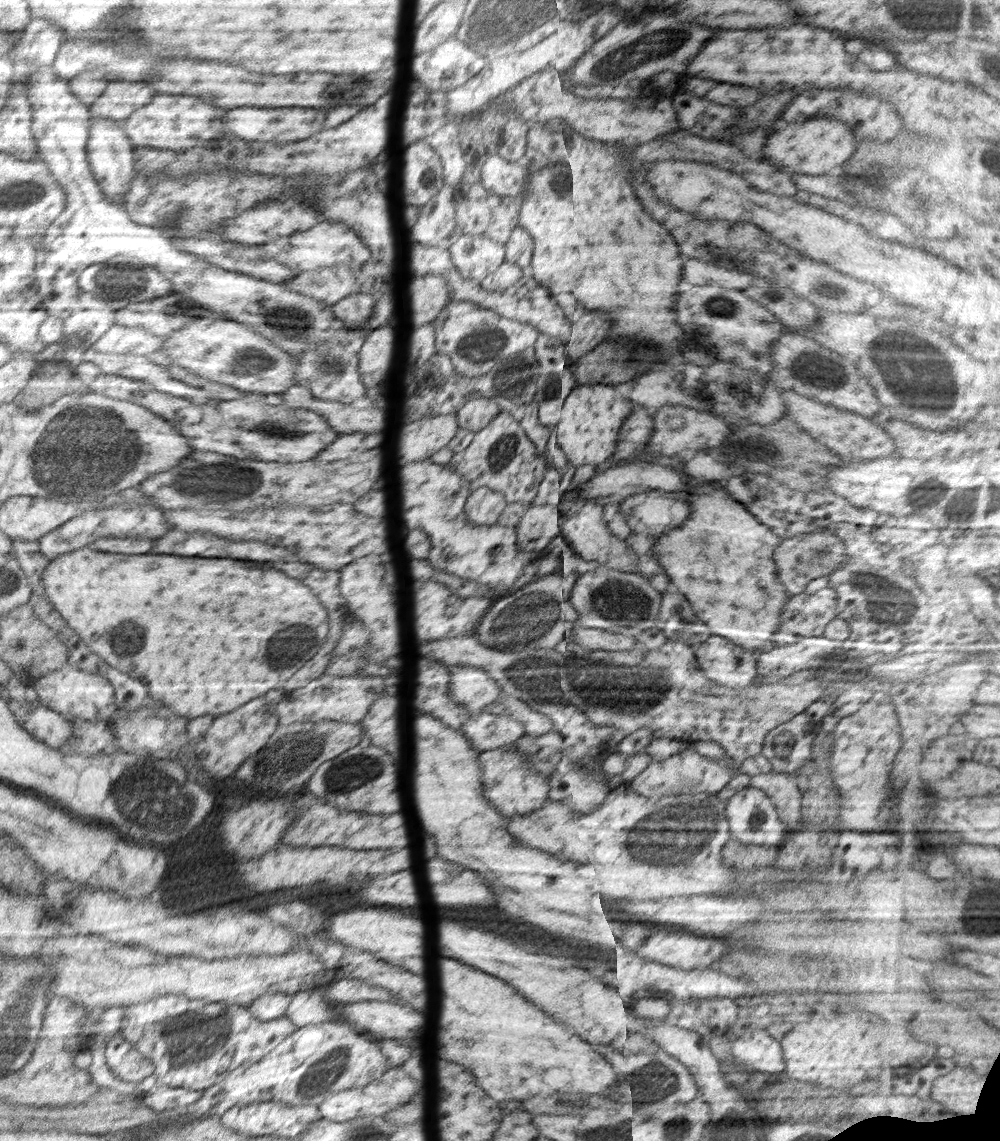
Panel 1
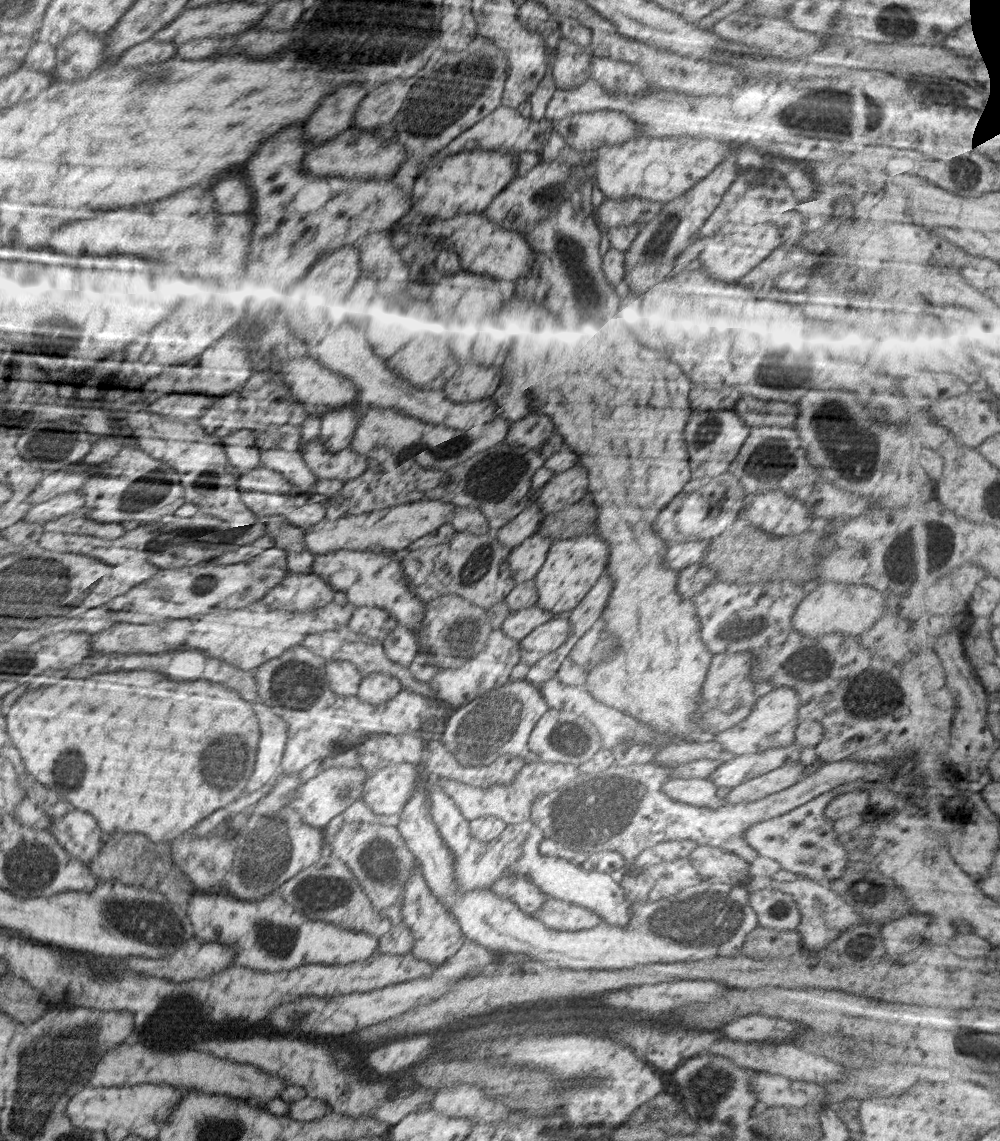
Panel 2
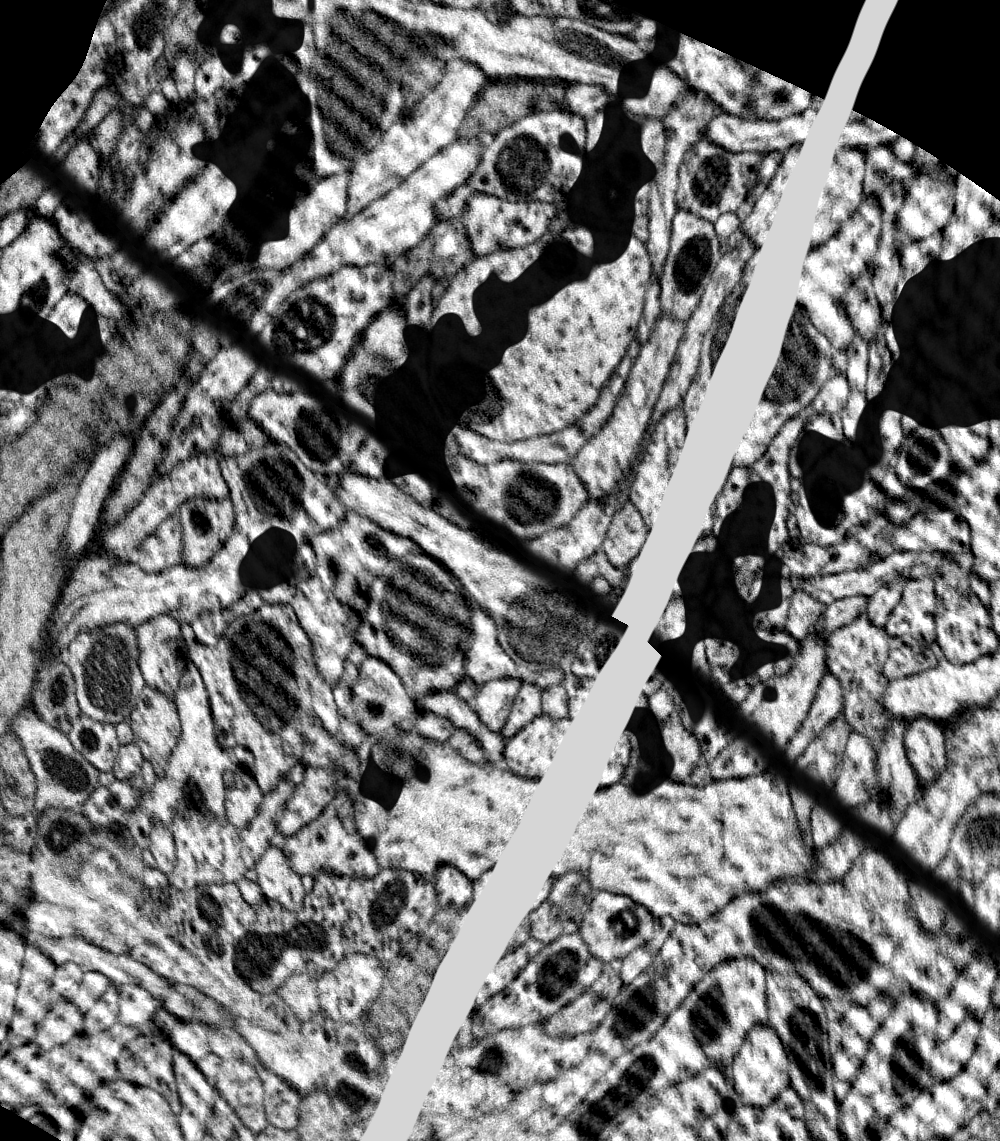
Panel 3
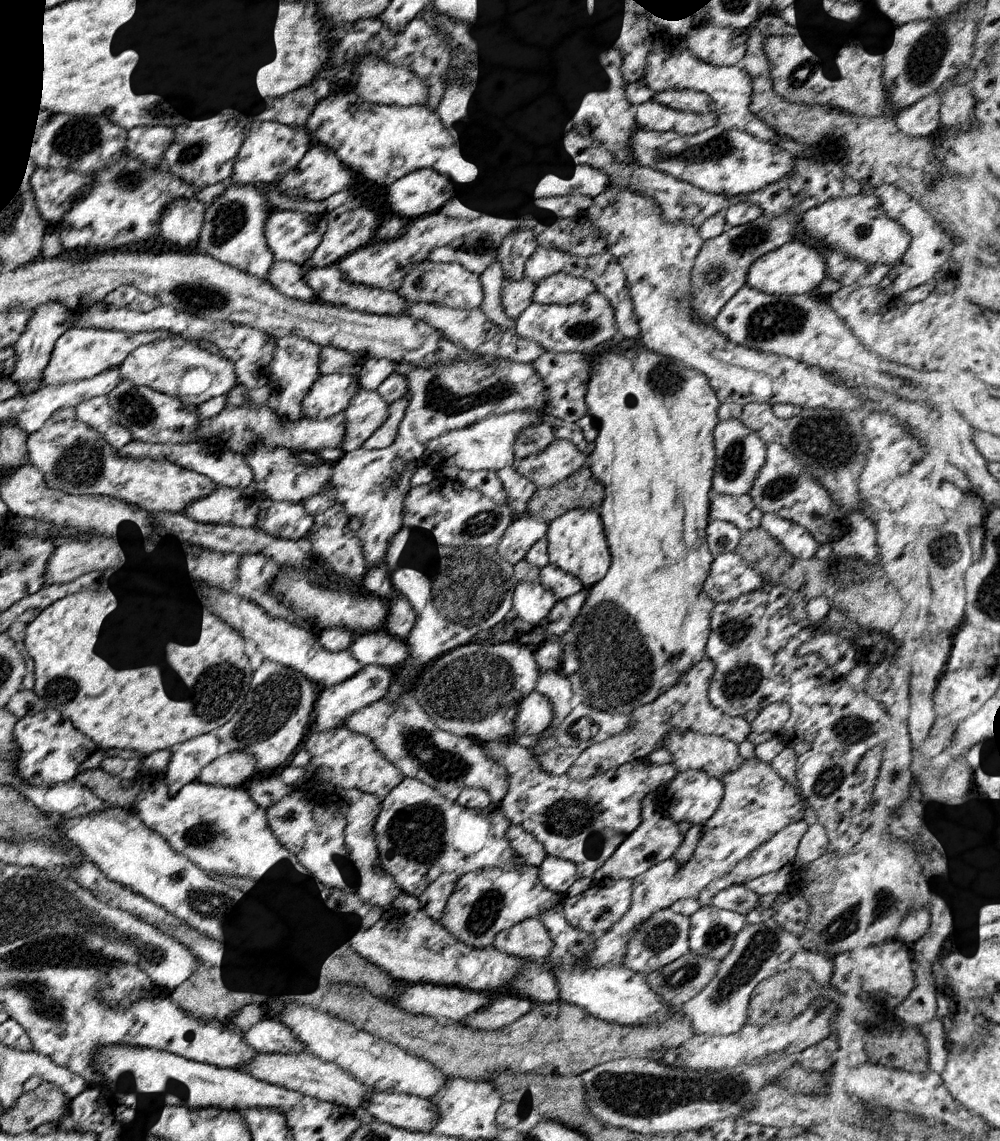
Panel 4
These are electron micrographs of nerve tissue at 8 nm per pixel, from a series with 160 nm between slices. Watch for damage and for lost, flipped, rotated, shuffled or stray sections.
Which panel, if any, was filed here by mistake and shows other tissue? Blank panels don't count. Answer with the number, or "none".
none

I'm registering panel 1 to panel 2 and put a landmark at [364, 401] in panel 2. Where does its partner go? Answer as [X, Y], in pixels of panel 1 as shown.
[421, 289]

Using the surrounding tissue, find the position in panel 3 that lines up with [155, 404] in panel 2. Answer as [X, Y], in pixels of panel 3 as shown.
[906, 550]

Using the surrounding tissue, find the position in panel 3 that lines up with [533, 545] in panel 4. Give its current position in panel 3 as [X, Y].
[566, 700]

